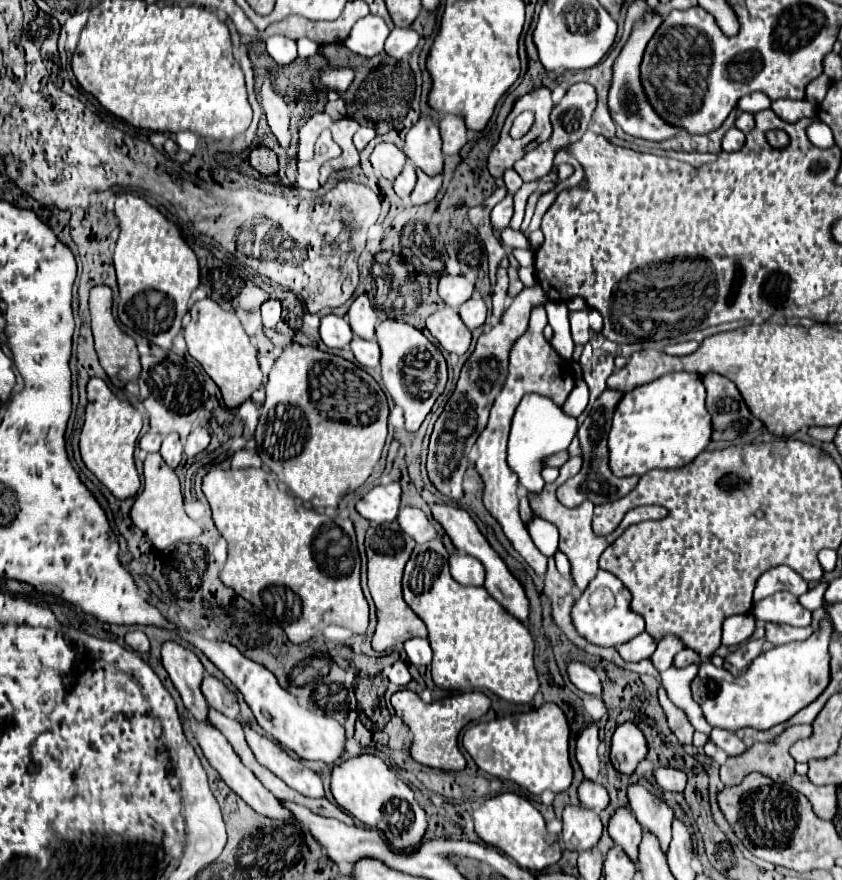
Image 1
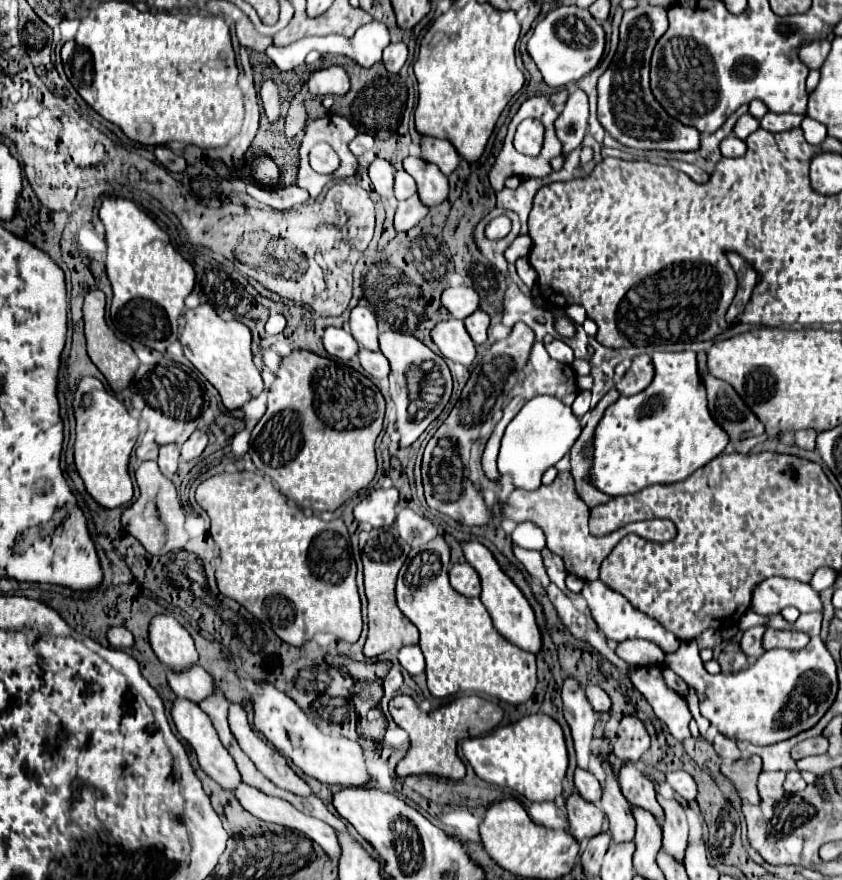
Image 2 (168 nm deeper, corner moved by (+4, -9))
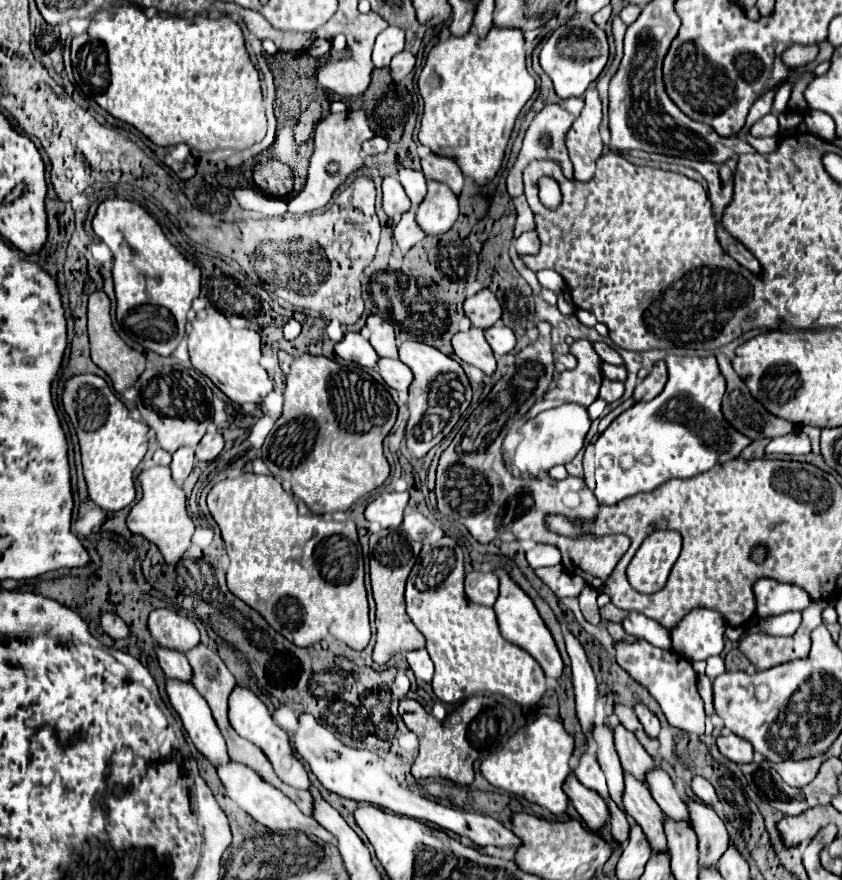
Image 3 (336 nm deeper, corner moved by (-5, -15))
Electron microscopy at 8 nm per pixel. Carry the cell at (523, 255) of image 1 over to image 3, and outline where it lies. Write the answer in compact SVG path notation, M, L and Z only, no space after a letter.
M532 229L532 231L526 231L526 233L522 233L516 241L514 241L514 247L516 247L516 251L518 251L518 247L522 249L522 247L526 247L526 251L528 253L520 253L520 255L536 255L538 253L538 249L540 249L540 239L538 239L538 233Z

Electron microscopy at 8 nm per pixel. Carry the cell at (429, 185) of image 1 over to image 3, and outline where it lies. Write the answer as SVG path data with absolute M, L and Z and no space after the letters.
M412 211L404 213L402 219L400 219L400 223L394 229L394 241L398 243L398 247L402 251L408 251L410 247L414 247L422 239L424 239L424 233L420 231L420 227L416 227L414 213Z

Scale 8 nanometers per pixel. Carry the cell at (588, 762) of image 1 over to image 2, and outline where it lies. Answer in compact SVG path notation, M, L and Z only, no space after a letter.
M565 677L563 691L563 713L565 719L571 727L573 733L573 743L575 743L575 753L577 753L577 767L587 769L589 757L591 757L591 739L593 739L593 729L595 729L595 711L591 709L583 689L579 683L571 677Z

